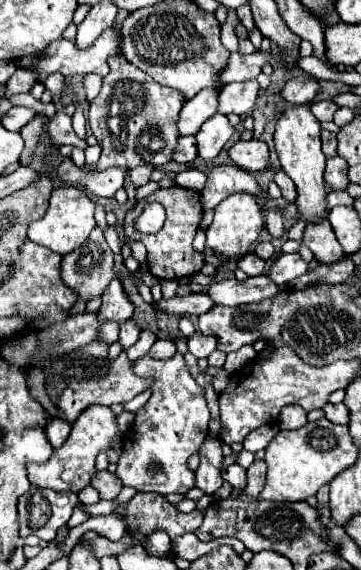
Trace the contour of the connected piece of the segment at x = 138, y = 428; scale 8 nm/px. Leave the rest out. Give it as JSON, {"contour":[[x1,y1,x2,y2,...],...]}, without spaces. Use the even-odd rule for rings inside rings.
{"contour":[[180,353,168,361,156,361,150,355,142,355,132,361,132,371,138,377,152,377,154,383,150,401,136,413,132,427,122,435,120,481,138,493,152,491,160,495,186,495,196,481,186,461,208,437,210,413,204,399,204,389,196,385],[152,467,158,467,158,473,152,473]]}

